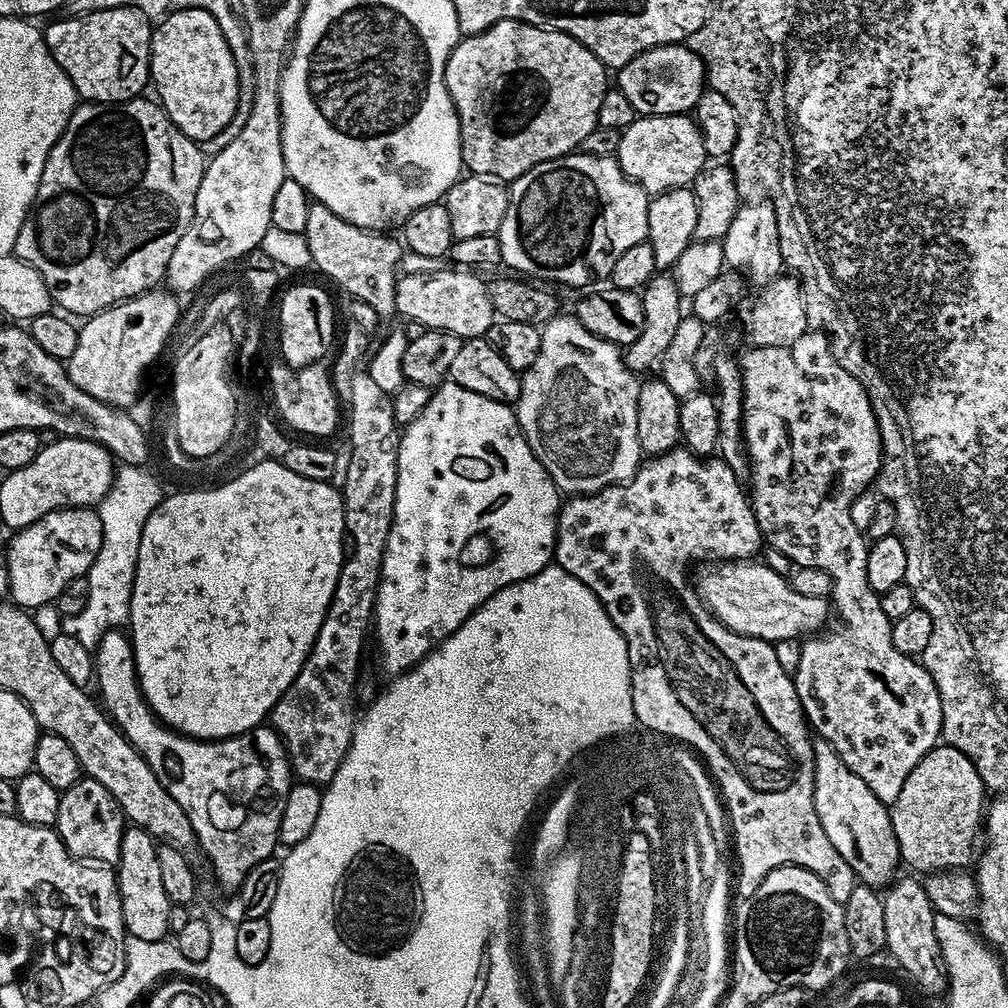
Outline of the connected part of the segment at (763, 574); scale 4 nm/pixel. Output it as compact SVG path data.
M755 559L708 562L701 567L704 569L697 576L695 573L696 593L716 619L722 621L727 628L738 634L753 636L769 642L775 642L782 638L800 638L805 634L816 634L829 623L827 620L828 612L830 616L830 604L827 599L800 594L789 584L789 577L785 573L775 572L768 564L756 563Z

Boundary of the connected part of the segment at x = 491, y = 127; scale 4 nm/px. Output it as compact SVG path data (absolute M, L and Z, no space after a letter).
M503 20L487 28L485 32L464 36L454 46L454 50L446 62L444 77L446 78L446 90L450 90L450 98L454 102L460 123L460 145L462 146L464 168L469 173L477 176L491 176L492 179L501 182L517 180L522 174L526 174L526 170L538 166L538 162L546 162L577 151L582 138L586 138L586 134L590 134L590 130L597 128L598 106L602 106L602 94L606 94L610 87L610 76L604 63L593 52L586 50L586 46L582 46L582 42L566 35L565 32L554 32L550 28L539 28L533 24L524 24L520 20Z

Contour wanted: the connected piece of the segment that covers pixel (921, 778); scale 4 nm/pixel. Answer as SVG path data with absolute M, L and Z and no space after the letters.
M937 743L910 770L910 778L902 782L902 794L890 805L900 859L913 868L909 868L913 873L964 870L977 859L986 799L984 780L971 759L975 760L967 752Z

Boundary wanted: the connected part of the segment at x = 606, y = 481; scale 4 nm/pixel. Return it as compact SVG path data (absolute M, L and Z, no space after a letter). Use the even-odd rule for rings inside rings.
M561 314L555 316L550 322L546 322L540 328L541 348L533 364L522 372L520 377L520 396L514 405L516 420L520 424L520 431L524 433L524 440L530 442L530 450L542 462L542 466L550 474L550 478L556 483L561 493L572 496L590 496L594 492L600 492L612 484L625 484L630 480L637 468L642 463L642 453L638 442L638 390L641 381L637 373L628 369L622 355L622 348L619 344L612 344L608 340L598 338L598 334L590 334L582 322L574 314Z

